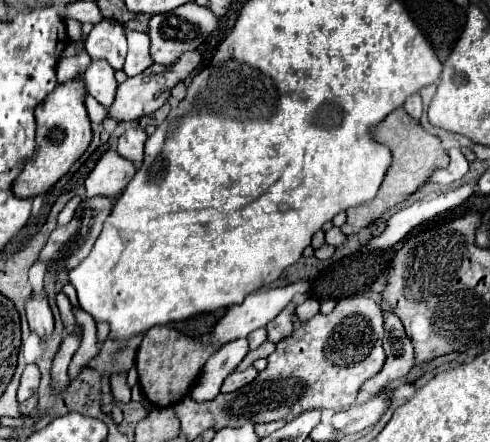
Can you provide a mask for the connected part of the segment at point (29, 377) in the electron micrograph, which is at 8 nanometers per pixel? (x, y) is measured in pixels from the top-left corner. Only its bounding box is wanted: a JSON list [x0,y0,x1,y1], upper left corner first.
[18,365,40,401]

